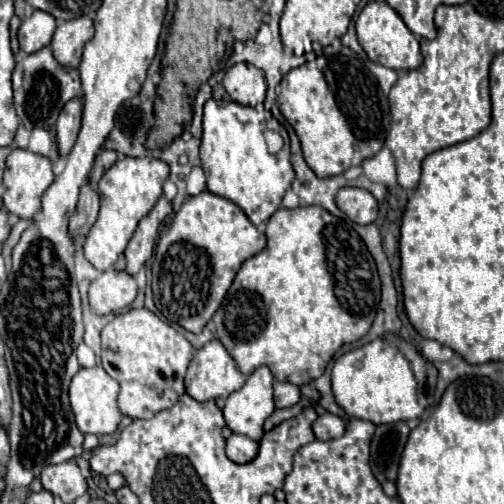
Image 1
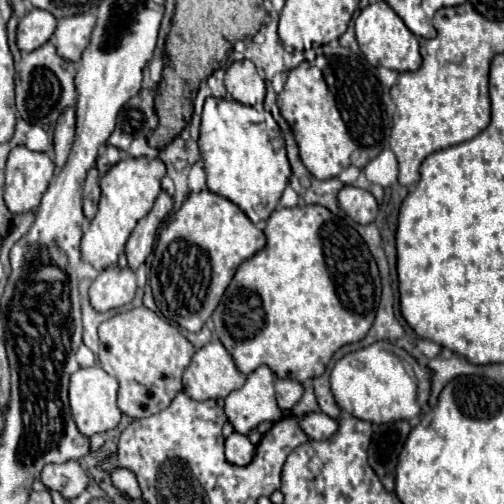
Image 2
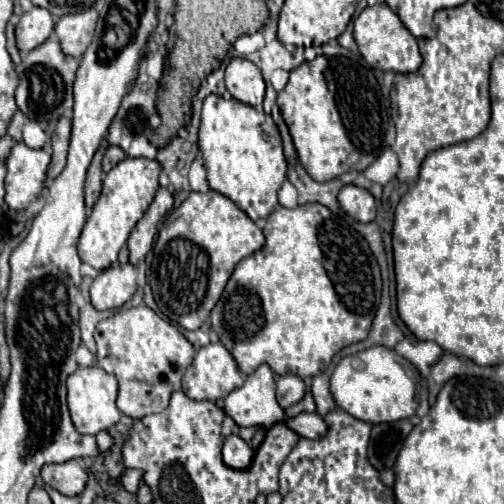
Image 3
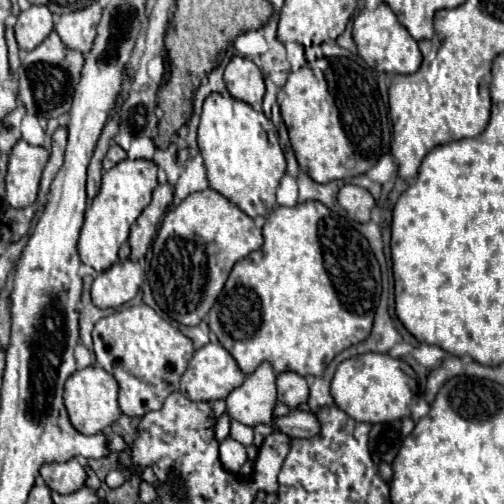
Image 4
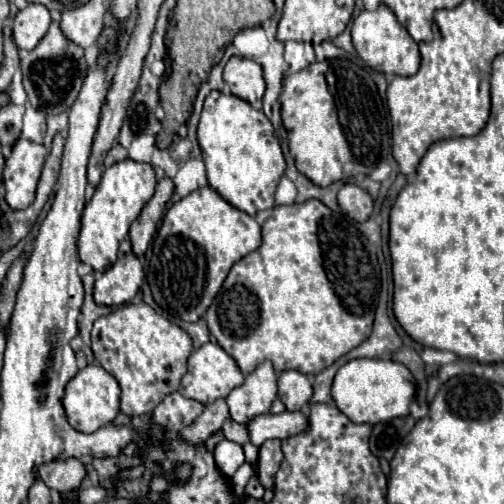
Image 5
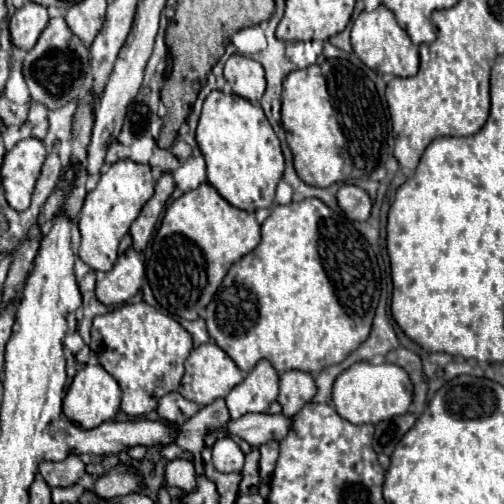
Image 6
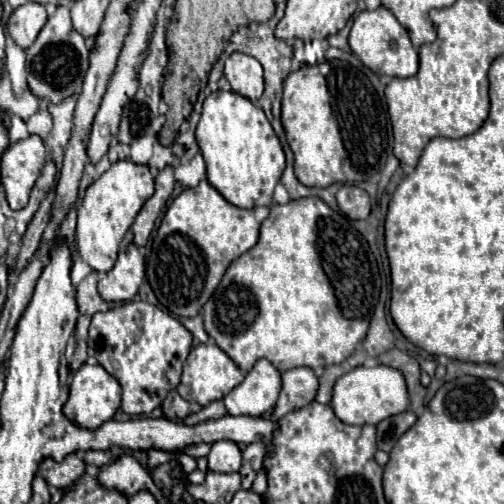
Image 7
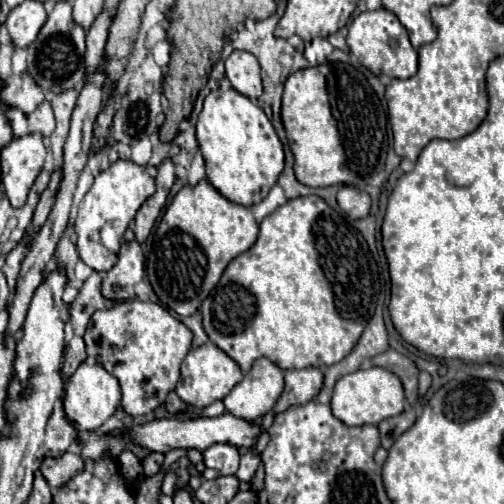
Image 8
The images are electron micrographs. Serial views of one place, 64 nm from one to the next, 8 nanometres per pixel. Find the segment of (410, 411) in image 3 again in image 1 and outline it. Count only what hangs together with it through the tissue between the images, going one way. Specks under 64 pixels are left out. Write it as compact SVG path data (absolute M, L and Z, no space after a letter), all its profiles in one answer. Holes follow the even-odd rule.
M385 334L358 350L340 356L334 362L332 392L336 402L344 408L348 416L362 418L372 424L392 424L400 420L420 418L424 412L422 408L428 408L434 400L436 378L438 370L430 360L420 356L420 352L416 352L410 344L406 344L398 336ZM416 382L418 382L418 400L416 400Z

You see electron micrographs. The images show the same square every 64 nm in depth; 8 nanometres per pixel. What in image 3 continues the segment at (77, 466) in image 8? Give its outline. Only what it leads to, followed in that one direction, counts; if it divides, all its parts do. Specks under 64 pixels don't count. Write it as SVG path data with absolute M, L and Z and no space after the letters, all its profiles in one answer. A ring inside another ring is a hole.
M68 460L62 464L44 464L42 480L64 496L78 496L86 486L88 474L78 460Z

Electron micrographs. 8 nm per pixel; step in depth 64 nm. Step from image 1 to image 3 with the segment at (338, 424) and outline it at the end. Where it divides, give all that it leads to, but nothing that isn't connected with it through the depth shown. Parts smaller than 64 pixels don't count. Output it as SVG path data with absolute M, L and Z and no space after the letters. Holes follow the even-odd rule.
M302 412L302 414L294 416L294 418L286 418L284 422L286 422L286 426L290 430L294 430L302 438L320 438L328 430L328 426L324 424L324 418L320 414L316 414L316 412L312 412L312 414Z

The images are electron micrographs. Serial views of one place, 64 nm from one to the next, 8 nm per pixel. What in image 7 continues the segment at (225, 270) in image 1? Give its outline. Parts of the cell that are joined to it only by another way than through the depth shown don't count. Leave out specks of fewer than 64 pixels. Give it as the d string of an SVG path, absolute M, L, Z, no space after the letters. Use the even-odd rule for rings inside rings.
M202 180L196 188L186 188L168 206L162 224L152 240L152 252L146 260L146 276L158 302L174 316L188 316L188 318L196 316L206 304L206 300L212 296L216 286L220 284L228 264L258 242L258 230L260 224L256 222L254 212L238 208L228 200L224 200L224 196L220 196L220 192L216 192L216 188L212 188L208 180Z

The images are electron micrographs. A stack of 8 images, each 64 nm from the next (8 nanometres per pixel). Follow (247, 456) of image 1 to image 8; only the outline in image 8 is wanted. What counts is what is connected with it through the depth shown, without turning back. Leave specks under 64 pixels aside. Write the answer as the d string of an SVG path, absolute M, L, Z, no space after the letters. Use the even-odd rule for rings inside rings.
M214 444L202 452L202 460L208 468L218 470L220 474L236 474L240 454L230 444Z

